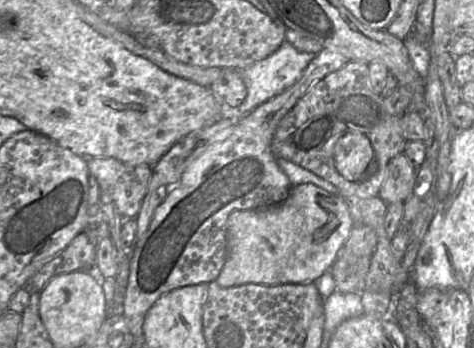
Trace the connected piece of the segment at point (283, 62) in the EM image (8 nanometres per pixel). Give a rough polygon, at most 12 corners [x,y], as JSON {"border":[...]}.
{"border":[[284,41],[242,70],[244,116],[298,81],[315,56]]}

